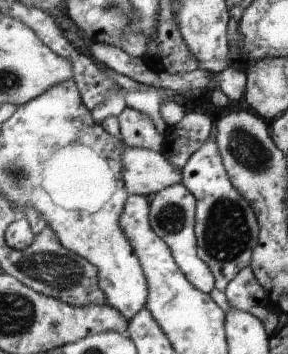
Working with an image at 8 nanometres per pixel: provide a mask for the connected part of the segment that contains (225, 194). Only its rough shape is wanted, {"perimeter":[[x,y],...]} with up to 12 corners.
{"perimeter":[[214,135],[182,184],[197,198],[198,252],[225,293],[252,265],[260,221]]}

